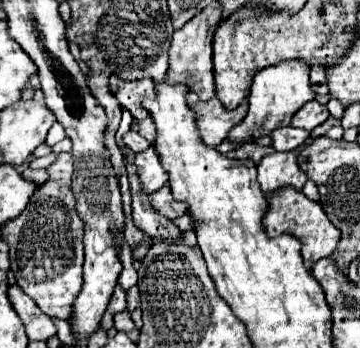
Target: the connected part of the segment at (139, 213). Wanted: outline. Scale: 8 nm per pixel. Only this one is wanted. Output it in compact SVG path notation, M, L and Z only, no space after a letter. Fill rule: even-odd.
M132 189L132 219L136 223L136 227L150 235L156 243L164 241L164 243L174 243L182 237L180 229L166 217L162 217L160 213L156 213L150 207L148 195L142 193L142 189Z

